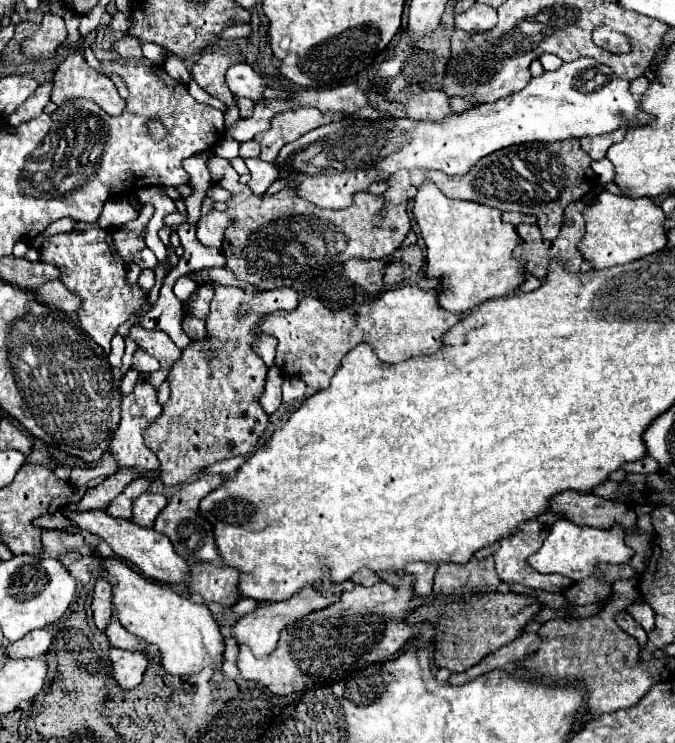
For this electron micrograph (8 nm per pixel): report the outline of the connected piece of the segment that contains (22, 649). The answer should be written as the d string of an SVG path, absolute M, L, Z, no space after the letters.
M37 629L33 633L27 633L23 639L5 643L5 657L7 659L31 659L45 655L49 651L49 645L53 641L53 635L47 629Z

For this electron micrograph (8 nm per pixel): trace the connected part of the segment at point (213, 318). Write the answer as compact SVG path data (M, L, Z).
M215 287L215 297L211 299L211 311L205 317L205 327L209 339L193 341L189 347L183 349L181 357L173 363L169 373L171 383L171 397L167 405L163 405L163 413L147 427L145 431L145 445L157 455L160 461L159 479L165 485L183 485L192 481L193 475L203 471L205 467L231 459L237 455L251 455L259 445L263 431L267 429L269 415L259 405L259 395L265 387L267 367L257 357L253 349L253 341L257 337L249 337L249 333L257 333L261 321L279 309L293 311L297 307L299 293L291 287L279 287L273 291L257 291L251 293L249 289L237 287Z

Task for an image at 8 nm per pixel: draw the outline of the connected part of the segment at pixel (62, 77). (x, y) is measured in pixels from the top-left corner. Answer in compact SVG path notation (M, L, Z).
M79 51L67 55L59 65L51 93L55 105L73 99L89 99L111 117L121 115L125 109L125 101L119 97L113 81L91 69Z

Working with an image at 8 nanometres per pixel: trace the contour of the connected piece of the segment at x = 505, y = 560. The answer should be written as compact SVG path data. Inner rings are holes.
M529 520L521 523L511 535L507 535L499 541L499 549L493 557L495 557L495 569L497 569L497 573L499 573L503 582L508 584L521 583L521 585L527 585L527 587L533 587L533 589L545 589L545 591L565 591L573 585L567 577L561 577L561 575L541 575L539 571L531 569L531 565L527 563L527 557L543 545L547 533L549 533L547 525L543 525L537 520Z

